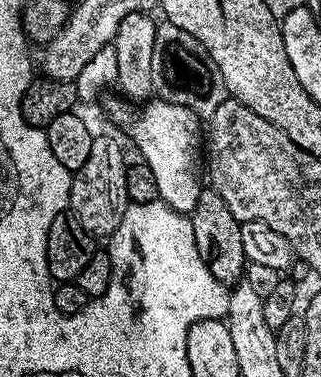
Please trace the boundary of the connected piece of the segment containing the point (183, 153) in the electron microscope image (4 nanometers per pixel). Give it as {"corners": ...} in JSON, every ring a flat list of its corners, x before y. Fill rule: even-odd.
{"corners":[[161,99,147,100,139,109,142,110,139,111,138,118,130,125,130,137,134,140,139,155,142,156,139,158,148,167,152,167,152,175,156,175,156,187,162,202,168,207,172,207,177,213,189,215,193,213,204,188,204,181,202,182,198,178,198,153,194,150,198,145,200,118,188,107]]}

